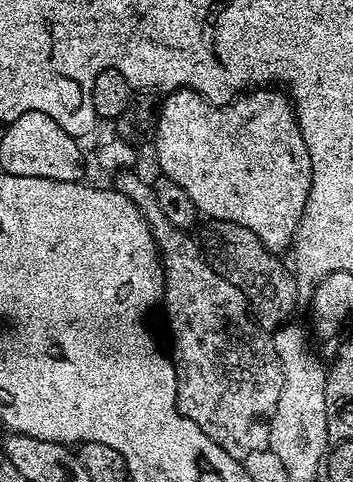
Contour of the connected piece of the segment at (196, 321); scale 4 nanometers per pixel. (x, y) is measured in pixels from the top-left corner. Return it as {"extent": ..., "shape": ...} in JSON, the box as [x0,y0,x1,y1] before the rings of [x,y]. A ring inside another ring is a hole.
{"extent":[114,172,282,460],"shape":[[[120,172],[115,175],[114,189],[122,192],[140,209],[147,220],[150,232],[164,265],[164,296],[162,310],[168,317],[168,330],[172,333],[170,357],[176,370],[176,403],[180,414],[186,416],[218,448],[230,456],[243,460],[250,452],[268,449],[270,424],[274,420],[274,408],[278,408],[278,396],[282,396],[282,364],[278,364],[281,351],[271,342],[270,334],[260,329],[249,314],[249,306],[242,292],[222,276],[214,272],[200,249],[199,241],[191,233],[176,230],[170,220],[166,220],[151,185],[143,182],[135,172]]]}

